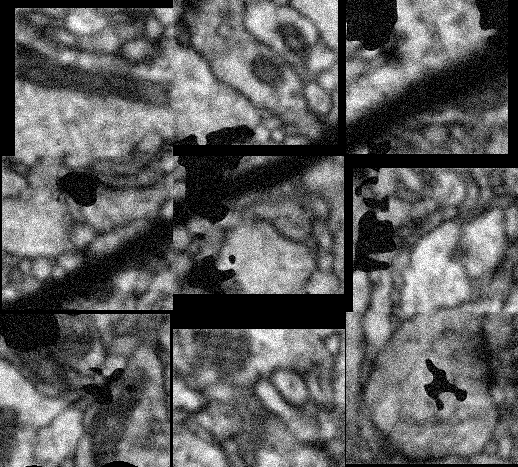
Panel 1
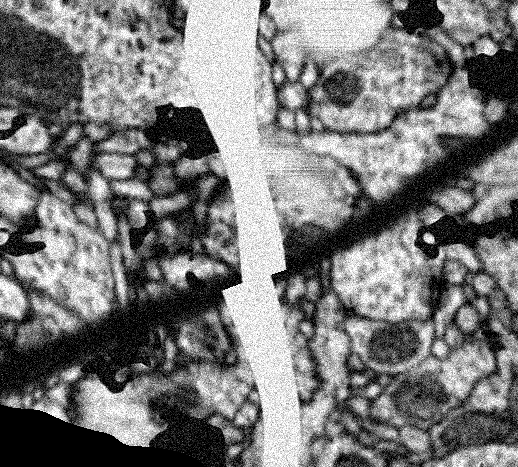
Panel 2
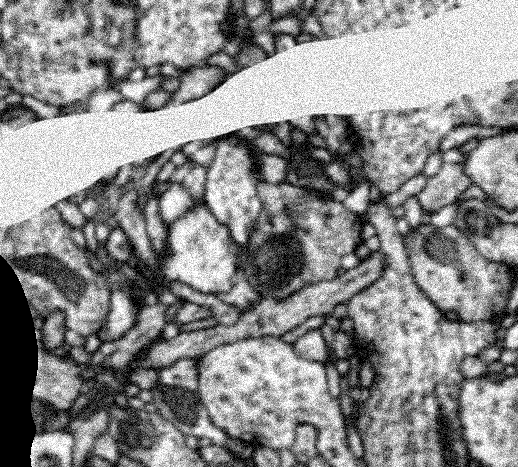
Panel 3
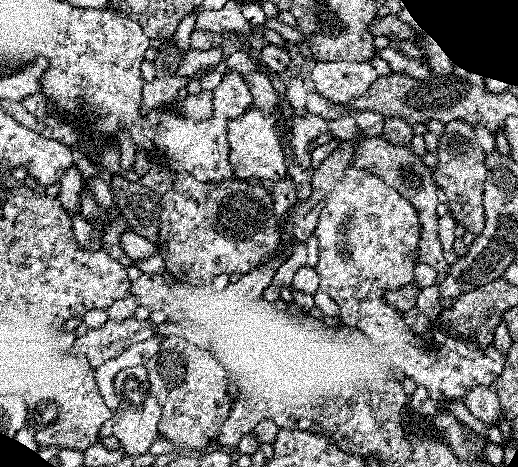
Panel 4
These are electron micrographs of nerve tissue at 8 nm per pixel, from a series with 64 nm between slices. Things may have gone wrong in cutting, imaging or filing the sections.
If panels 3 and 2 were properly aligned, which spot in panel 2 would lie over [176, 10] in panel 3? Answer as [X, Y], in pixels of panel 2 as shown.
[61, 260]

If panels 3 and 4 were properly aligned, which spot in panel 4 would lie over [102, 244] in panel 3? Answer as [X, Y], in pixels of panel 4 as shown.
[278, 38]

